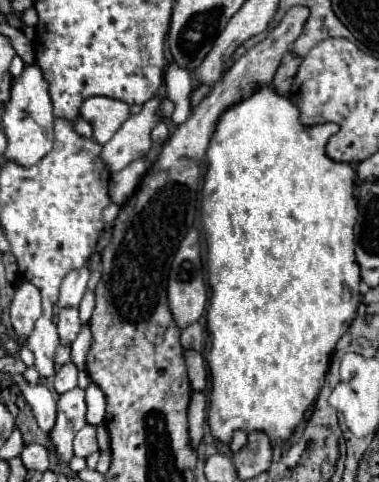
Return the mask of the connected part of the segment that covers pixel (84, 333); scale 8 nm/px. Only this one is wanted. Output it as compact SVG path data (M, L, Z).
M83 323L83 325L81 325L81 333L79 333L77 339L71 343L71 359L75 361L75 365L77 365L79 369L85 369L85 357L87 357L89 345L91 345L91 331L89 331L89 325Z

